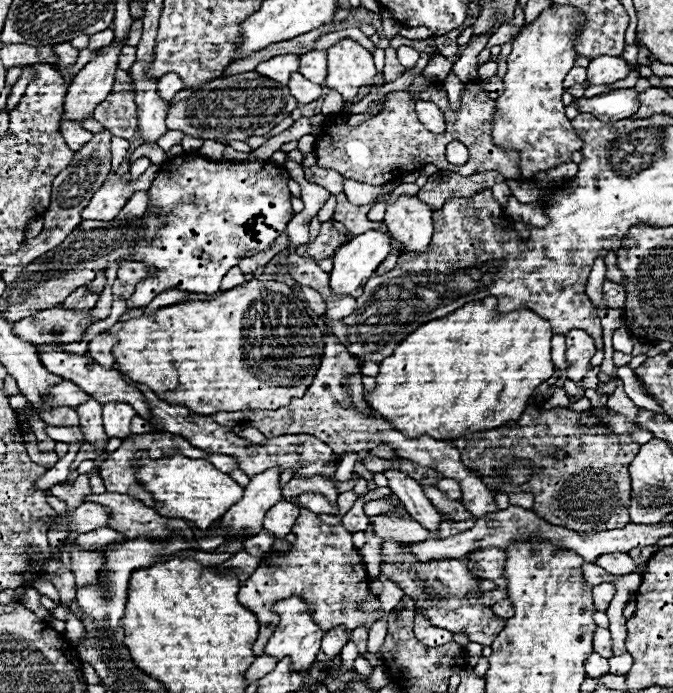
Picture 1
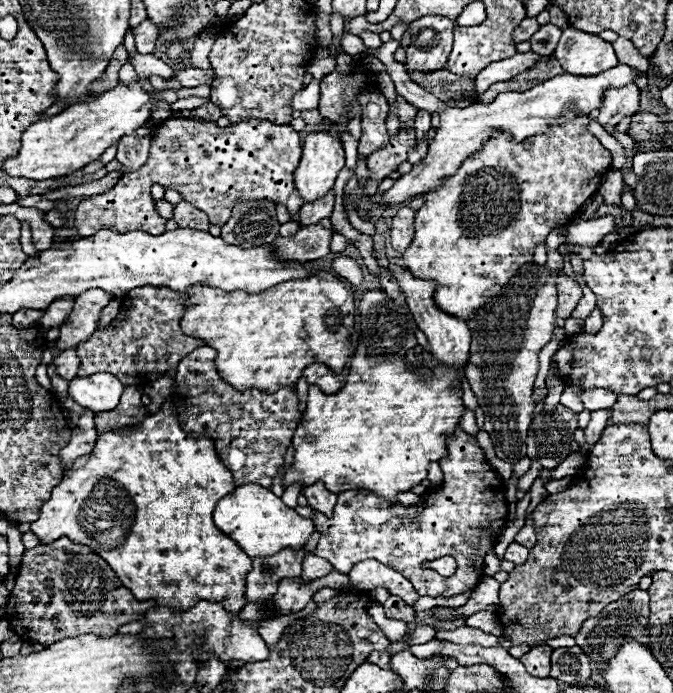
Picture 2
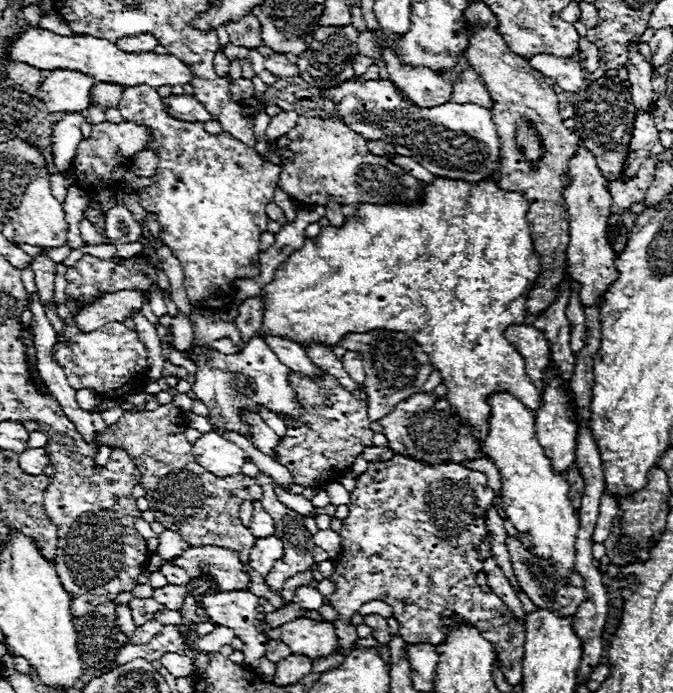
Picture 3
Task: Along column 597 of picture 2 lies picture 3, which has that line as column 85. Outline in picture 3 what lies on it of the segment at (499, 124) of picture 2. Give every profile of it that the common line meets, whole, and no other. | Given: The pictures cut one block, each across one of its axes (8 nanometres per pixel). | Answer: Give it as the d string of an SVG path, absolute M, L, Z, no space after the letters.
M52 70L38 88L38 98L48 106L48 112L82 112L90 106L90 90L96 86L92 76L74 70Z

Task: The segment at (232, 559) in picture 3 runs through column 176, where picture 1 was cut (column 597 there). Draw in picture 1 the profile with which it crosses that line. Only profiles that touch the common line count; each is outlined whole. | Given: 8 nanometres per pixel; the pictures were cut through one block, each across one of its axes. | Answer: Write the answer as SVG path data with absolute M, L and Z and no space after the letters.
M616 552L616 554L602 554L598 556L598 560L594 560L596 566L604 568L608 574L616 574L616 576L624 576L624 574L632 574L636 570L636 564L632 562L632 558L624 552Z

